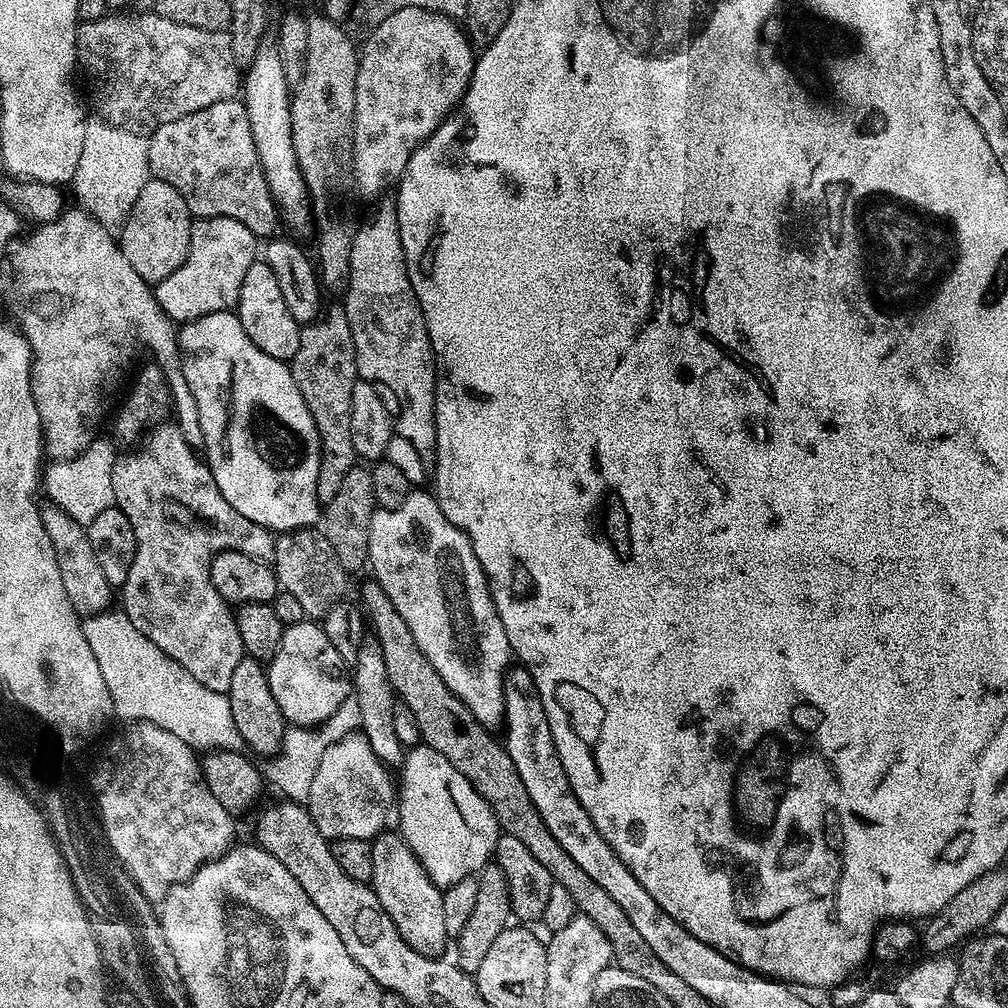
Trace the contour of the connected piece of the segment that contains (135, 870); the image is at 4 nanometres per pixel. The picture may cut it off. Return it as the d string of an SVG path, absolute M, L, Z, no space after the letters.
M132 722L128 732L108 744L108 749L96 764L92 784L96 787L96 804L104 823L111 855L128 867L131 883L151 902L164 899L175 884L191 878L193 872L209 858L215 858L233 847L236 824L233 813L227 812L218 798L208 789L197 749L191 748L178 734L162 730L162 726L147 722Z

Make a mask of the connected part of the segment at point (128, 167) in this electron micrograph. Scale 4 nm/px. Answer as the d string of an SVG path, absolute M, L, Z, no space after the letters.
M90 118L87 122L82 157L78 160L72 190L80 197L81 207L117 241L122 236L138 195L152 176L149 170L148 141L145 136L131 134L99 118Z

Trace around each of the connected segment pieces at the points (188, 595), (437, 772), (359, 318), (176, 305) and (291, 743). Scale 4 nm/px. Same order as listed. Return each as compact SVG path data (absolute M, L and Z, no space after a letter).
M161 423L143 441L144 452L121 455L112 471L115 507L120 508L126 518L130 518L130 526L134 526L136 538L134 562L122 586L122 610L128 615L130 622L134 622L134 626L142 630L142 634L146 634L150 642L154 642L154 646L174 658L178 666L194 674L194 678L198 678L202 686L227 694L234 670L246 653L242 634L238 634L233 609L227 600L220 597L218 590L214 590L214 582L210 582L212 559L219 552L241 552L250 554L250 558L255 560L271 561L275 554L276 536L268 529L258 526L258 522L242 518L242 514L238 514L238 510L234 510L234 506L230 506L230 502L222 498L222 490L218 490L207 463L198 452L196 457L187 438L168 423Z
M423 742L405 751L404 763L398 775L398 831L422 862L426 874L430 874L430 878L441 890L454 886L467 876L475 877L493 859L496 843L502 835L500 823L494 810L490 808L490 802L486 802L486 798L468 781L466 774L458 774L458 770L454 770L454 766L441 752Z
M384 199L379 201L380 209L372 225L359 229L351 254L349 283L342 307L350 322L356 346L359 379L370 380L392 391L398 404L404 407L404 413L401 416L399 413L395 421L395 431L414 445L414 450L422 454L425 464L432 466L436 462L438 365L432 354L422 306L414 294L408 261L404 259L396 201Z
M230 218L197 219L186 262L170 278L155 285L157 306L173 322L189 322L200 316L235 309L242 280L258 258L258 238L242 222Z
M349 698L342 702L342 706L338 706L338 710L334 710L334 714L329 720L324 721L319 726L311 728L289 727L284 733L284 744L279 753L267 761L267 783L271 787L273 784L280 791L279 795L281 797L297 802L307 801L310 786L313 785L315 771L318 770L319 763L327 748L355 733L359 726L360 711L358 710L358 702L354 698Z

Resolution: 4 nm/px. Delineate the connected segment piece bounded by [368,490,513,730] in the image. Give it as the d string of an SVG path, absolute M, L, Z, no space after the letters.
M414 490L408 495L406 502L402 502L402 506L398 506L394 510L377 507L374 518L370 522L368 564L370 569L372 568L373 573L371 572L371 575L376 583L386 590L386 594L390 598L390 602L394 602L398 614L402 614L406 626L410 626L410 634L414 634L414 642L418 642L418 648L422 650L422 654L426 654L426 658L434 666L434 670L438 670L438 674L442 674L442 680L446 682L446 686L450 686L450 690L474 714L477 722L492 730L495 729L495 724L497 727L504 723L504 678L510 668L508 660L513 659L512 648L508 645L506 630L502 626L502 618L498 618L498 610L492 601L492 591L488 589L488 579L478 562L478 554L474 554L474 546L470 542L470 538L462 530L455 528L446 518L446 514L442 514L440 504L431 491L420 491L424 490Z

